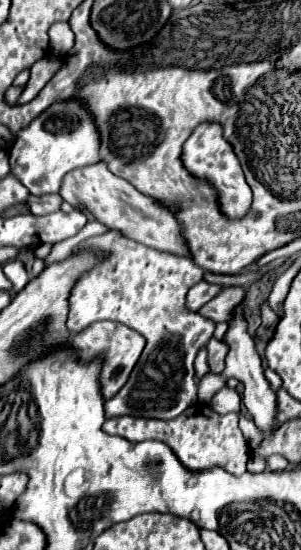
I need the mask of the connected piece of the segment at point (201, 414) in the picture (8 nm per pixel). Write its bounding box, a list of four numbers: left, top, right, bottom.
[103,405,251,476]

